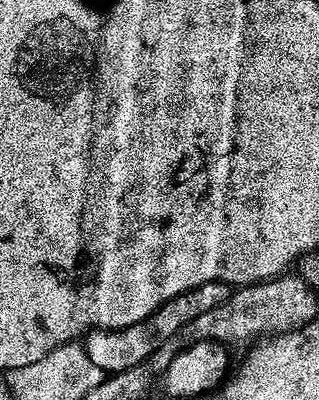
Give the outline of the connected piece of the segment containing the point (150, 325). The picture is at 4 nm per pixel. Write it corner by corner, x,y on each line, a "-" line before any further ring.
206,282
202,286
194,286
194,290
170,298
170,302
166,302
158,311
134,326
92,329
83,337
82,347
86,350
90,362
97,364
105,374
126,371
128,367
136,366
144,359
150,358
150,354
158,350
158,346
166,341
166,338
177,334
182,326
194,322
194,318
198,318
200,314
221,306
230,298
232,292
233,289
222,282

